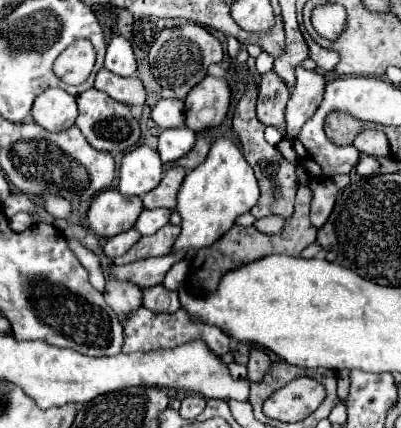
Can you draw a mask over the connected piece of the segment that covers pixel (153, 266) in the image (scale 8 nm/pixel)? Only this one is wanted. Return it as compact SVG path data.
M183 250L171 252L167 256L159 256L159 258L145 258L127 266L113 266L111 272L119 280L131 280L137 286L155 286L155 284L161 284L169 268L181 260L185 260Z

